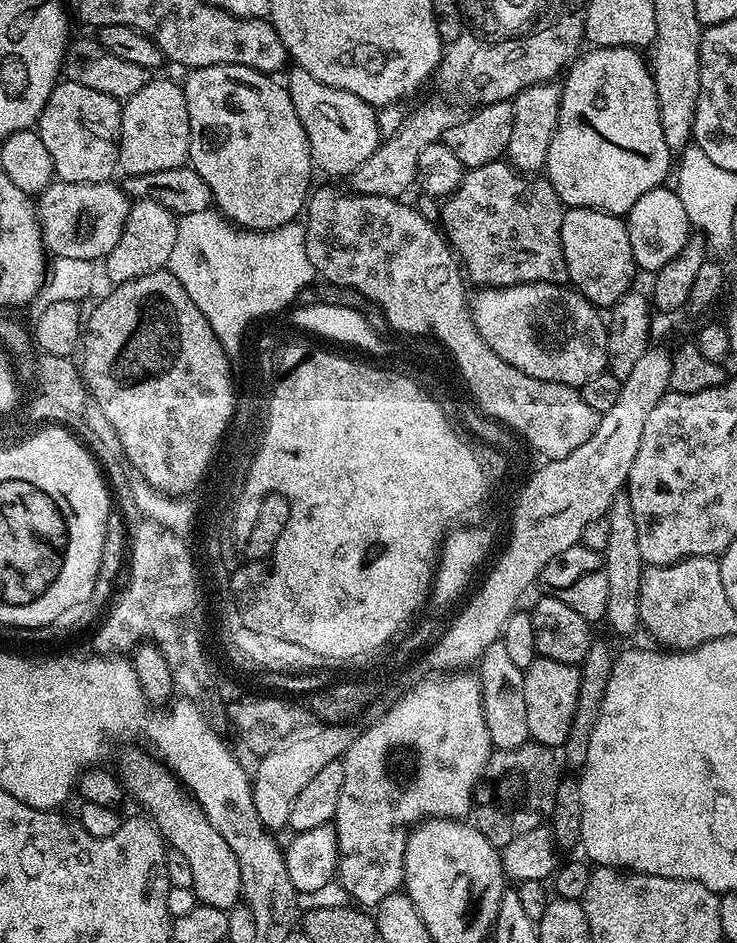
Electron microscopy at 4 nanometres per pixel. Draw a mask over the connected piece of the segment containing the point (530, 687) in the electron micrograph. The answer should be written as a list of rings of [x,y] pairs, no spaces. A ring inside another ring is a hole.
[[[537,655],[531,666],[524,669],[526,690],[526,726],[529,737],[545,748],[559,749],[570,734],[570,722],[574,722],[574,710],[578,706],[580,669],[575,664],[554,662],[554,658]]]

